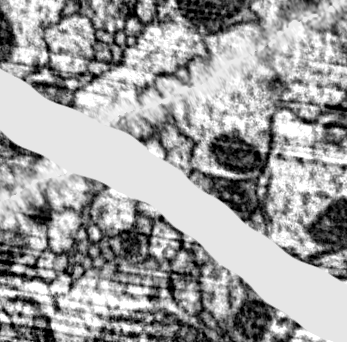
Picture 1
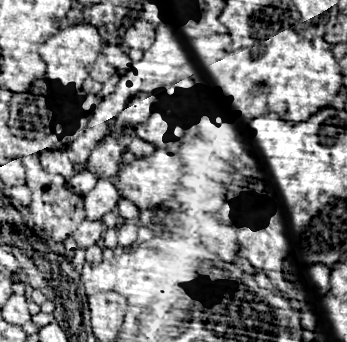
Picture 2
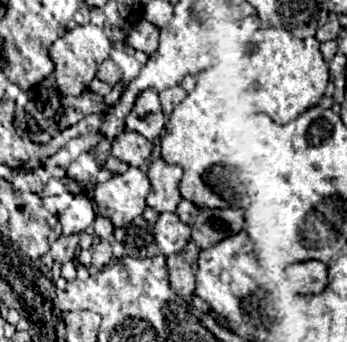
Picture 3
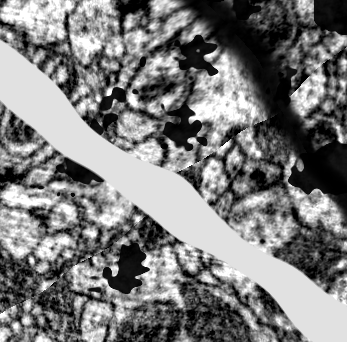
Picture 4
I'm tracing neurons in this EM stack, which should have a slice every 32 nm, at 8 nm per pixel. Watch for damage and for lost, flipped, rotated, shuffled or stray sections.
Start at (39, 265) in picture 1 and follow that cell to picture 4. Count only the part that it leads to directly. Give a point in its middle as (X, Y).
(50, 249)

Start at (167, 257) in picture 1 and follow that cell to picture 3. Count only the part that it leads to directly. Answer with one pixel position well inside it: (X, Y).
(171, 236)

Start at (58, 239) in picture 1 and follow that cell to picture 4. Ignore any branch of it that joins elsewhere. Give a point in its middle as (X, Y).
(63, 218)

